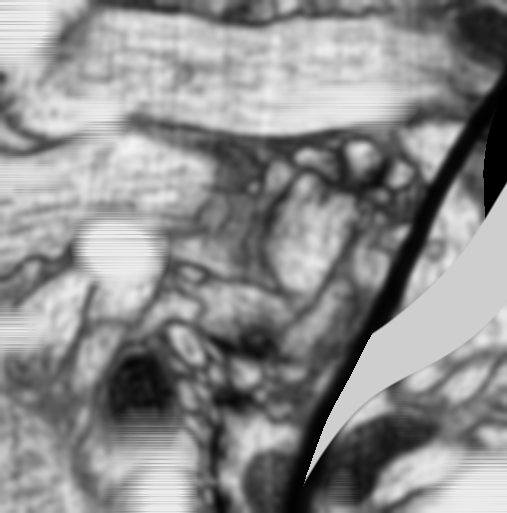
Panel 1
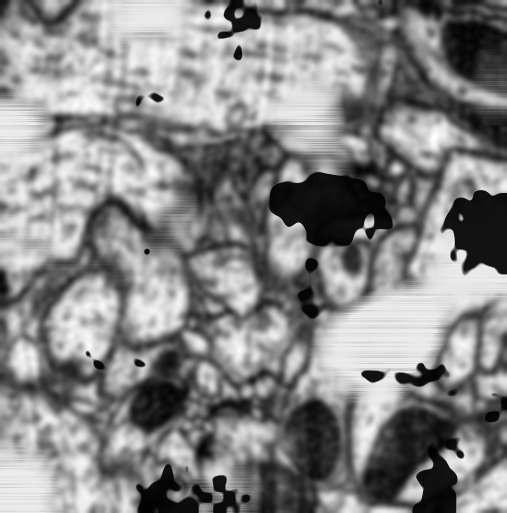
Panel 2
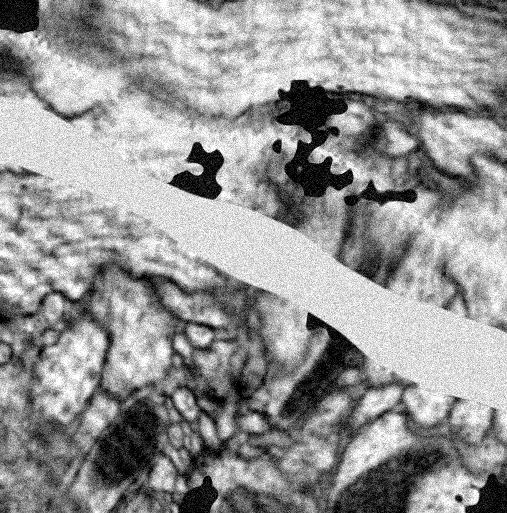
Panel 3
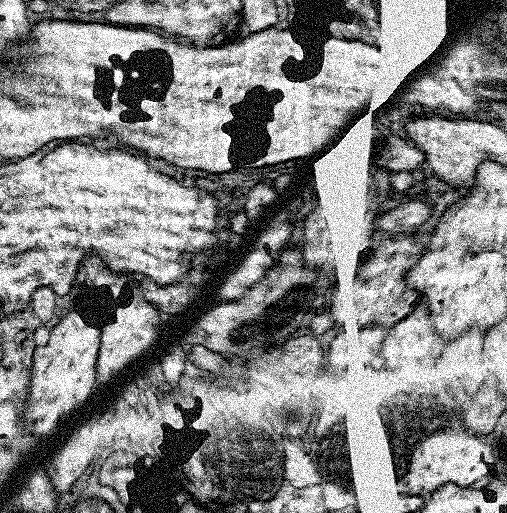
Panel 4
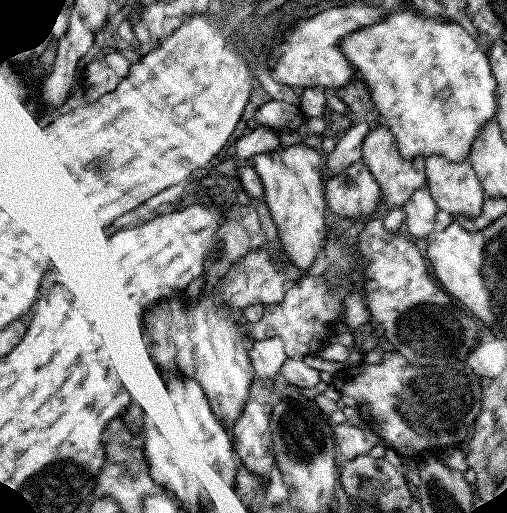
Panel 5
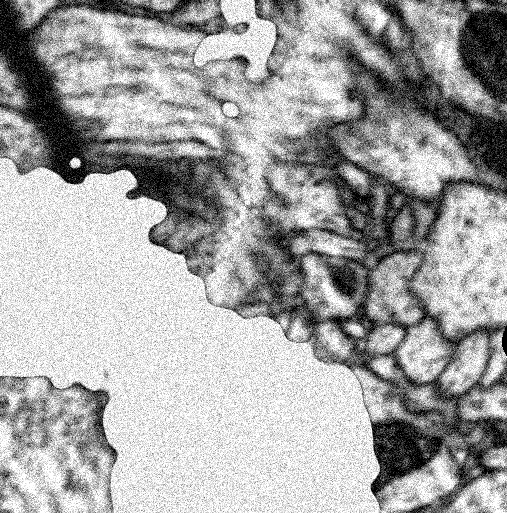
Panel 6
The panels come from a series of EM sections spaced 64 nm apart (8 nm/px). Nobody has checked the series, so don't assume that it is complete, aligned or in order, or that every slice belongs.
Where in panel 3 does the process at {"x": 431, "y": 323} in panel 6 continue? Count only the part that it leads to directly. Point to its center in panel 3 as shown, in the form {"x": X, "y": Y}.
{"x": 429, "y": 402}

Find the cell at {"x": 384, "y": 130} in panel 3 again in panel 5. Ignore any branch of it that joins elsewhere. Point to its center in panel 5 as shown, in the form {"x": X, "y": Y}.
{"x": 313, "y": 100}

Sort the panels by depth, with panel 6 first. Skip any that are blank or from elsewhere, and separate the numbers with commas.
6, 2, 5, 1, 4, 3

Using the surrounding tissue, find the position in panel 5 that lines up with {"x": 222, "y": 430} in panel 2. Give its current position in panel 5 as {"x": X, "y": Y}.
{"x": 361, "y": 394}

